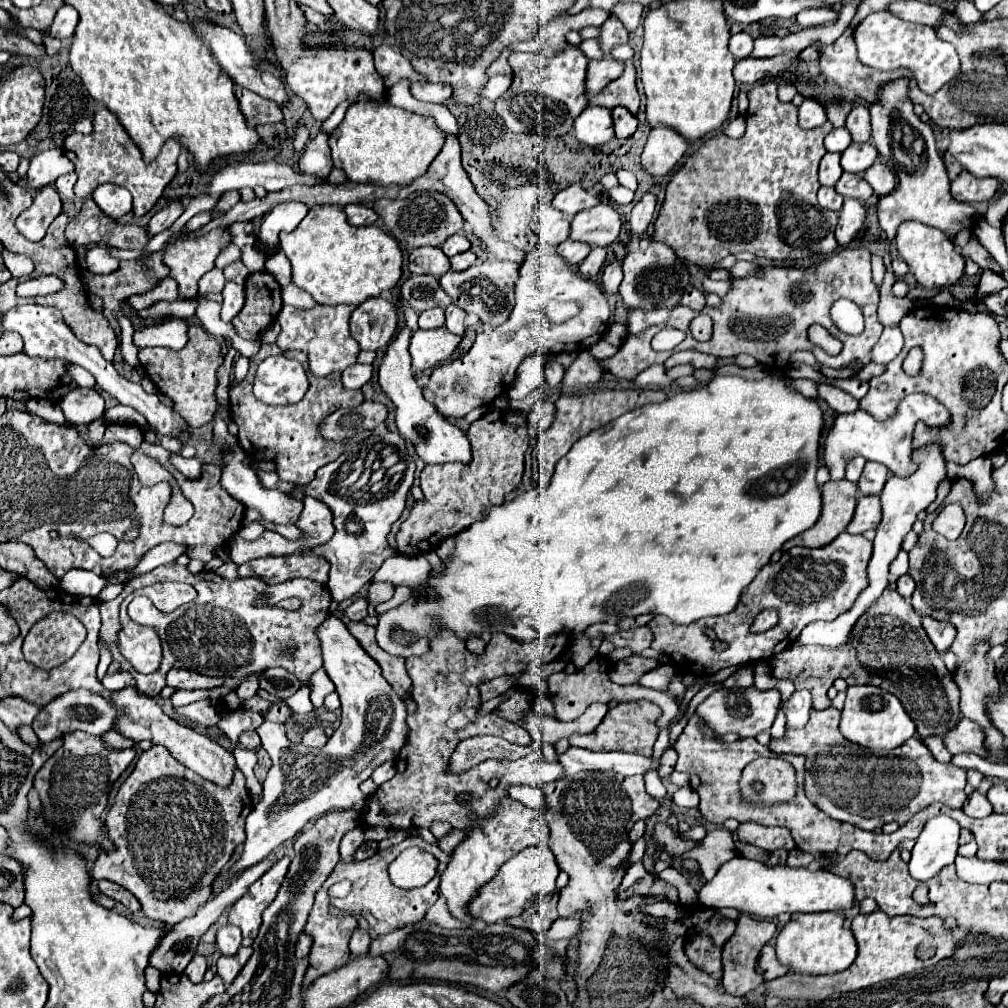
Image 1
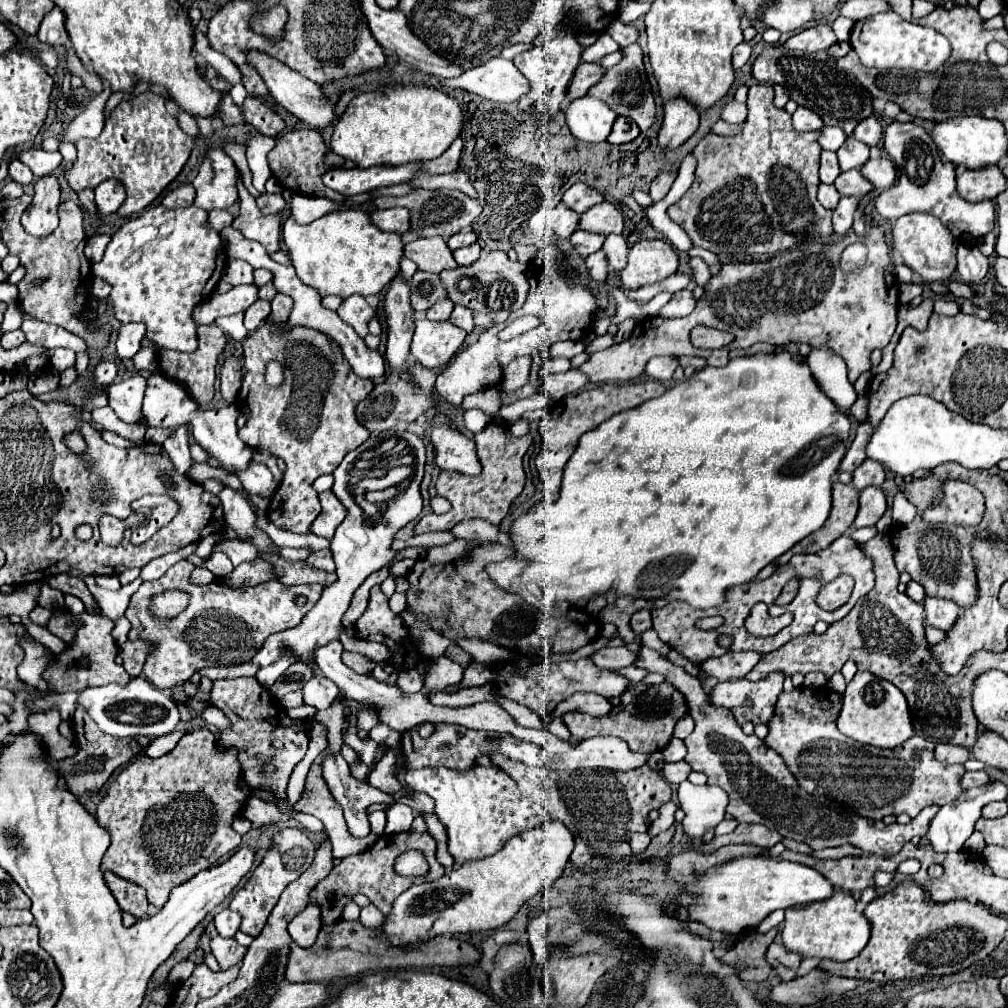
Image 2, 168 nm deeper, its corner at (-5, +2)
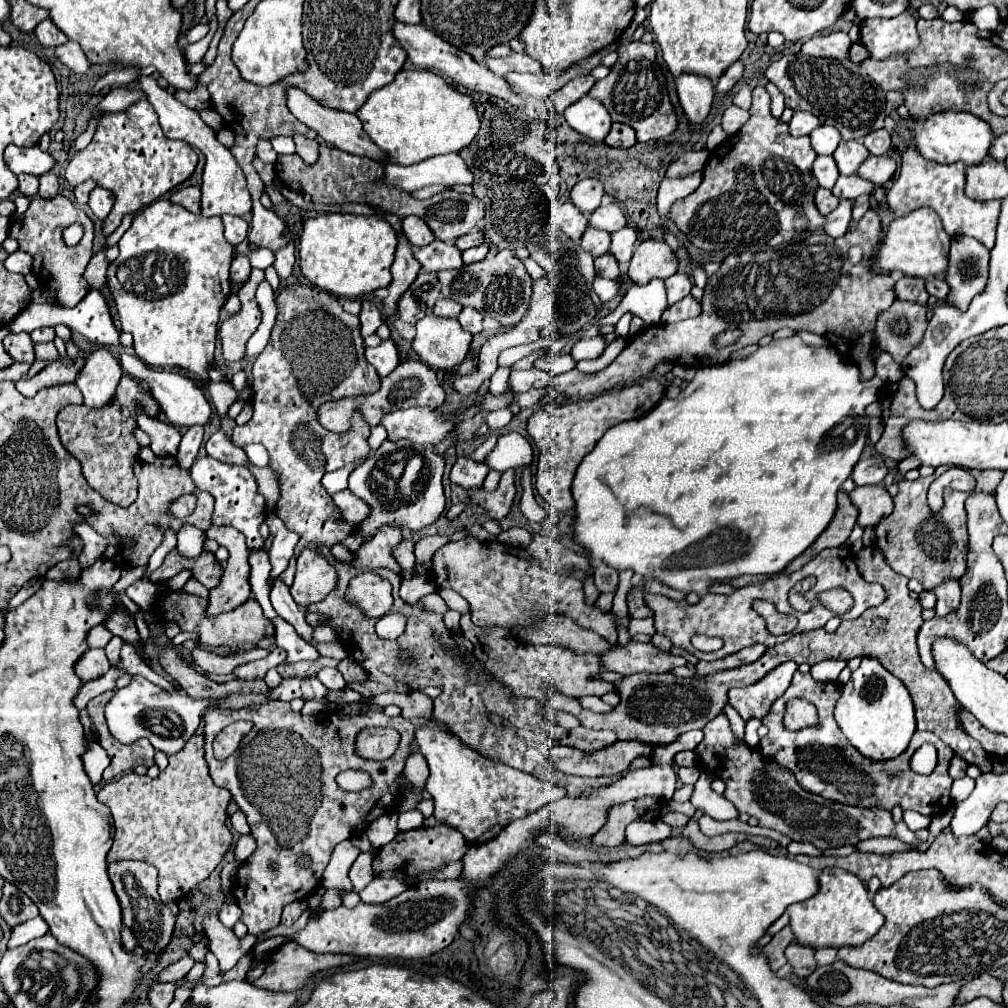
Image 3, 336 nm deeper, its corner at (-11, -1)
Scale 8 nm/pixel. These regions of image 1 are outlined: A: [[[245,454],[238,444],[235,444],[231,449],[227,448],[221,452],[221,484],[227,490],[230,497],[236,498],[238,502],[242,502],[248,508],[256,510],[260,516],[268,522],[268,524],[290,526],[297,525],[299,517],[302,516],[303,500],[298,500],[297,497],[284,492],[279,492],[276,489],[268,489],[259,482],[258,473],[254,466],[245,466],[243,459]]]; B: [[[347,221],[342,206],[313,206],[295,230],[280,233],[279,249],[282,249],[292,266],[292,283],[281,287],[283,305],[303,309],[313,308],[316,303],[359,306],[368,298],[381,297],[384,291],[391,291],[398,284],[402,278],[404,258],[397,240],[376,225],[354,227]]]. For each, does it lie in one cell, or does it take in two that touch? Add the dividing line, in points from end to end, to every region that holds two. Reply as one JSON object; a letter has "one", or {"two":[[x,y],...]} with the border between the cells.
{"A":"one","B":{"two":[[292,283],[303,289],[315,303]]}}

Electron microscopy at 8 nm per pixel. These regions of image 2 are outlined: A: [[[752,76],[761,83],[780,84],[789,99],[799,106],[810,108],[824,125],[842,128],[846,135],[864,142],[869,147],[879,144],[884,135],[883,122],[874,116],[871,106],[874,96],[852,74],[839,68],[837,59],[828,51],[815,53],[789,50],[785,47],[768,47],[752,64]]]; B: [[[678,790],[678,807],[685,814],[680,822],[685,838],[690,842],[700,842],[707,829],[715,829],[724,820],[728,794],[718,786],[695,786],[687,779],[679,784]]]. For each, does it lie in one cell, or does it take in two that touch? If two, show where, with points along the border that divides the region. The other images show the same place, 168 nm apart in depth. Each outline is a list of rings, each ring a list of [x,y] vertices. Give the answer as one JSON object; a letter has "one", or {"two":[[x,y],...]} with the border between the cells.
{"A":{"two":[[873,116],[871,115],[863,119],[854,128],[852,135]]},"B":"one"}

